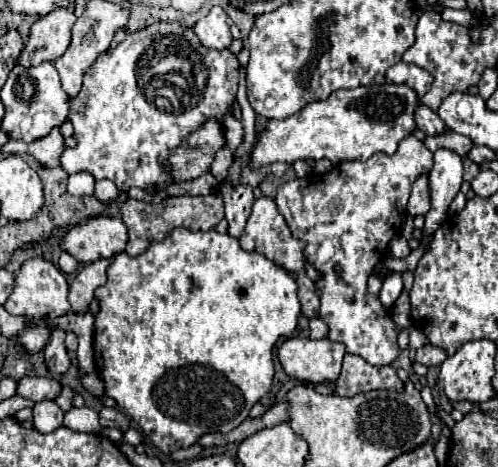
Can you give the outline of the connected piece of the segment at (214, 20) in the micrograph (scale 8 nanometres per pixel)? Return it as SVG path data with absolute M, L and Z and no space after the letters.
M213 7L203 19L193 25L195 35L207 49L227 49L231 43L231 31L227 25L227 13L221 7Z

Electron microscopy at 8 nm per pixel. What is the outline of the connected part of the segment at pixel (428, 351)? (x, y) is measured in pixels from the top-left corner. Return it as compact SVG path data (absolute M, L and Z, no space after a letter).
M425 345L421 349L417 349L415 361L419 363L443 363L447 359L447 353L435 345Z

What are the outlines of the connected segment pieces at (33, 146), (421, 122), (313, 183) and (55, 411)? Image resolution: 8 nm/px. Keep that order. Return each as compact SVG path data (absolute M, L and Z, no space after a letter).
M53 127L47 137L39 137L31 143L11 139L11 143L7 143L7 147L3 147L3 153L13 153L13 155L29 153L45 167L59 167L59 157L63 151L65 151L65 143L63 143L63 135L61 135L59 127Z
M417 103L415 107L415 123L417 123L417 129L421 129L427 135L437 135L439 131L447 129L443 127L443 121L439 119L439 115L423 103Z
M410 135L399 143L393 155L375 153L365 163L347 161L335 165L325 175L287 181L275 197L291 233L307 243L305 259L321 273L317 281L321 297L319 315L329 327L329 339L345 343L347 353L359 355L375 367L391 365L401 349L397 345L399 327L379 297L367 291L367 279L373 267L387 255L389 241L401 233L411 183L431 171L432 159L433 153L423 142Z
M41 401L33 407L33 427L39 433L51 433L63 423L63 411L55 401Z

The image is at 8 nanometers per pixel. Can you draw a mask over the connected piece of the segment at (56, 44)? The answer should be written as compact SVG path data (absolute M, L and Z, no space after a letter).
M53 9L31 25L29 39L19 57L19 65L33 67L43 61L55 61L71 41L75 15L69 9Z

